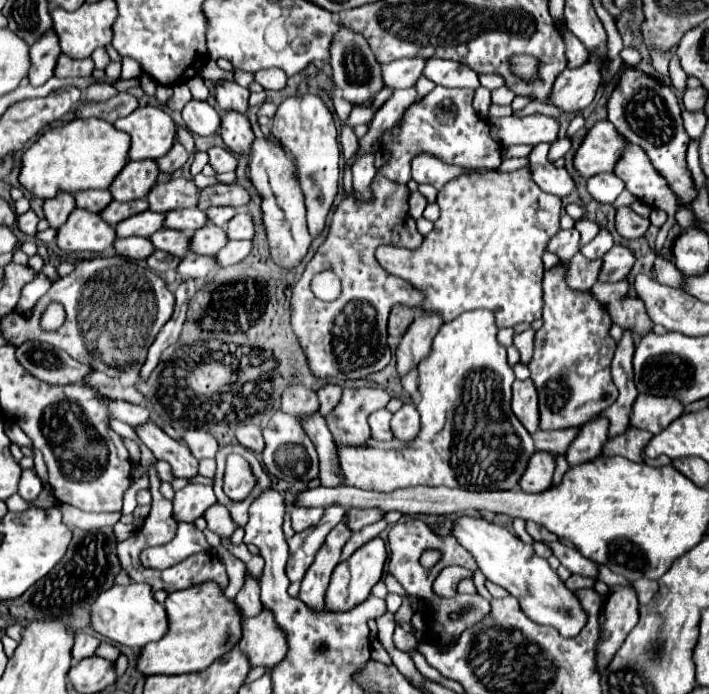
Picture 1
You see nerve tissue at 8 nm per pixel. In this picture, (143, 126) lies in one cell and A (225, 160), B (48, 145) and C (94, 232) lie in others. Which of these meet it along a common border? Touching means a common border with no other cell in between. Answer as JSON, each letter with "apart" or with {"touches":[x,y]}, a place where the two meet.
{"A":"apart","B":{"touches":[129,137]},"C":"apart"}

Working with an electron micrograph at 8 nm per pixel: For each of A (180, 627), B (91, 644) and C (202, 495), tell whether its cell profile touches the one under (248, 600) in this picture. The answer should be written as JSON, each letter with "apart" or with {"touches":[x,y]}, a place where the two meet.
{"A":{"touches":[237,610]},"B":"apart","C":"apart"}

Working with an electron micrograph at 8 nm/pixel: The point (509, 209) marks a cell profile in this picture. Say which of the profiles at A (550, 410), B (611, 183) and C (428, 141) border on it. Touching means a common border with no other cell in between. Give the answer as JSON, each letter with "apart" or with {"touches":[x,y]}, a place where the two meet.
{"A":{"touches":[541,294]},"B":"apart","C":{"touches":[481,171]}}

